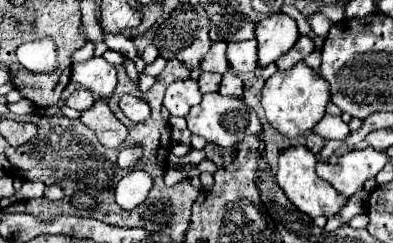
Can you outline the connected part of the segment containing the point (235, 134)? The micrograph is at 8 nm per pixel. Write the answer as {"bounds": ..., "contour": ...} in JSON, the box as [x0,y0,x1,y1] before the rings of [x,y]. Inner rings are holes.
{"bounds":[187,93,263,147],"contour":[[[219,93],[203,95],[201,103],[191,107],[191,111],[187,113],[187,129],[193,135],[201,135],[205,141],[215,143],[219,147],[233,147],[247,135],[261,135],[263,131],[257,113],[249,105],[245,105],[237,97],[221,97]]]}

